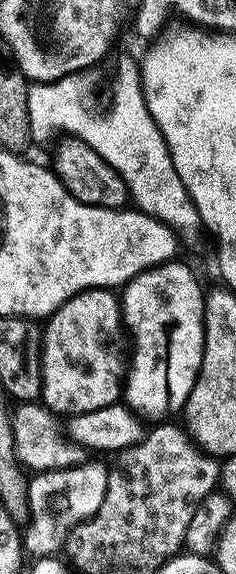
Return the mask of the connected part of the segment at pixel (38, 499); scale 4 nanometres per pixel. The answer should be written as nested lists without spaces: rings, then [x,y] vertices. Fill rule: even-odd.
[[[94,463],[66,470],[37,472],[28,482],[28,514],[22,531],[23,550],[31,558],[51,558],[62,548],[68,535],[96,515],[104,504],[108,470],[105,464]]]

